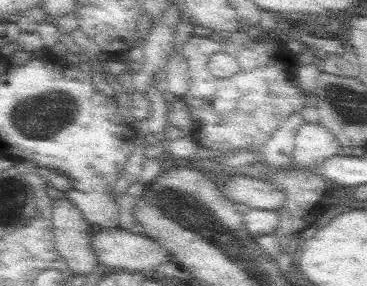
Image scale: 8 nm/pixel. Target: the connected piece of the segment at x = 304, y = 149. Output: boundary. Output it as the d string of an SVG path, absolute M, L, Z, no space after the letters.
M302 121L296 132L293 149L295 167L311 169L313 165L320 165L339 153L340 142L329 129L322 127L319 122Z

